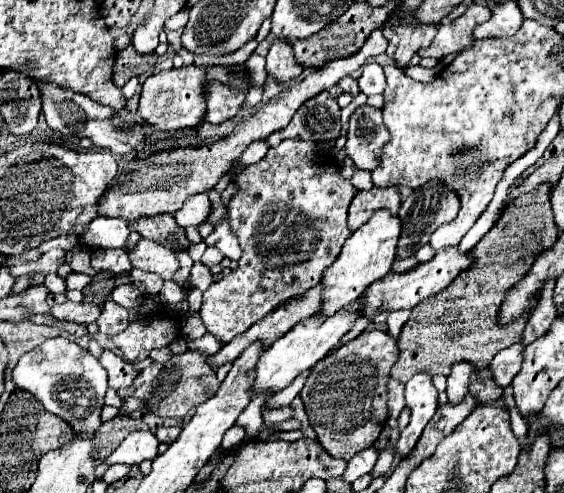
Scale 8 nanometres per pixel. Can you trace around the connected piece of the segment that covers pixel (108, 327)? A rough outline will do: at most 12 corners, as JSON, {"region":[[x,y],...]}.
{"region":[[106,300],[98,332],[114,336],[126,330],[128,310]]}

